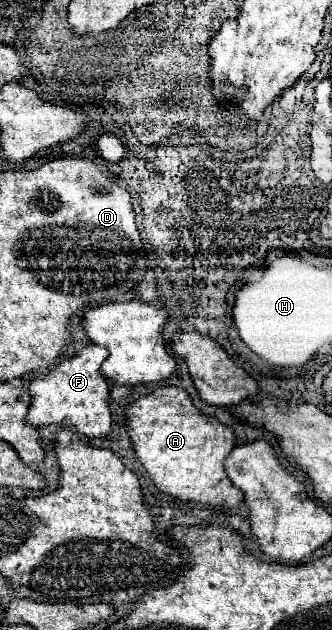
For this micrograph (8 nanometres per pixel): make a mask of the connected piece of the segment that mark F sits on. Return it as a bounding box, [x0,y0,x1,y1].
[27,345,111,437]

